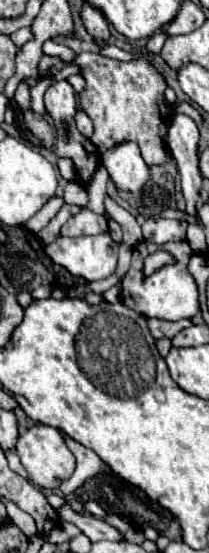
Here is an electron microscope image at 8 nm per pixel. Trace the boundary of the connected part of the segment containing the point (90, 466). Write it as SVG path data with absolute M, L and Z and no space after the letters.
M63 436L65 438L65 444L67 448L73 452L75 460L77 460L77 468L73 472L73 476L69 480L65 480L65 484L61 484L61 492L65 494L65 500L73 500L73 508L77 508L77 512L83 510L83 506L79 502L75 502L75 496L73 492L91 476L95 476L99 472L99 468L103 466L103 460L89 448L85 448L83 444L75 442L73 438L69 436Z

